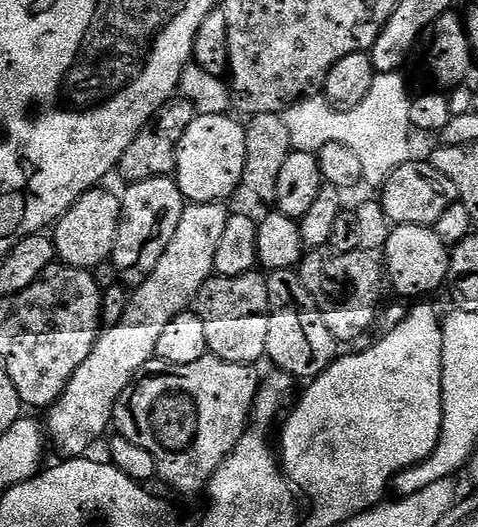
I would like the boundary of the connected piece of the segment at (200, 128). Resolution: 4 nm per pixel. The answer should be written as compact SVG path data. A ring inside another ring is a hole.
M195 114L192 125L184 129L178 146L176 182L182 198L190 203L217 203L229 200L234 190L242 187L246 160L246 128L225 115Z

